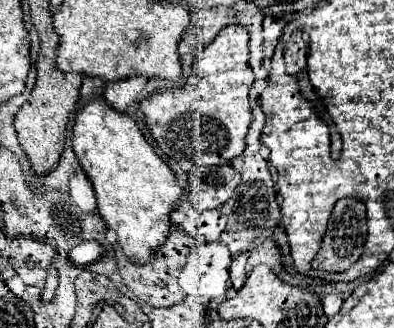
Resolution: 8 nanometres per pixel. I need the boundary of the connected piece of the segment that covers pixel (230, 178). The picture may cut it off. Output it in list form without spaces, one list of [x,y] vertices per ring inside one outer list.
[[[196,165],[188,173],[188,201],[198,209],[216,209],[222,203],[226,203],[236,185],[240,183],[240,173],[232,165],[220,165],[220,167],[202,167]]]

